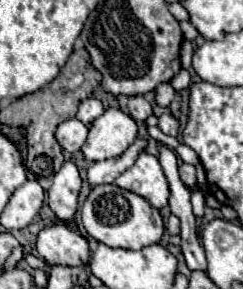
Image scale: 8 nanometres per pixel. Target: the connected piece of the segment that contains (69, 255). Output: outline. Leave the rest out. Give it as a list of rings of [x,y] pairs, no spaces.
[[[56,223],[38,233],[36,251],[48,265],[80,267],[90,257],[88,241],[64,223]]]

